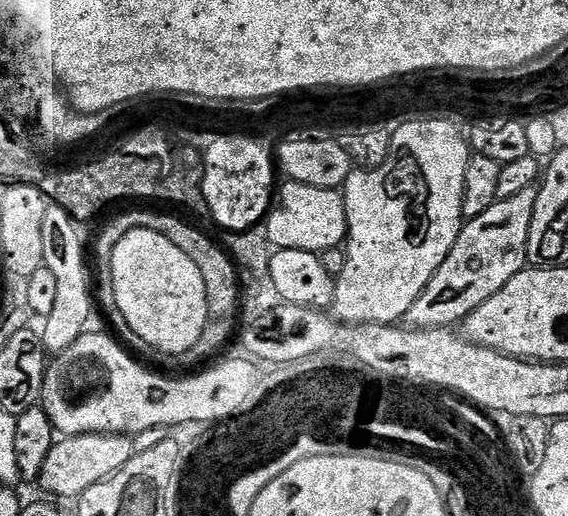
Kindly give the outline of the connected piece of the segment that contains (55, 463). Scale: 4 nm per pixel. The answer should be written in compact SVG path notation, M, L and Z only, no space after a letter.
M84 433L74 437L62 436L54 440L50 453L43 460L39 485L50 493L48 494L50 498L76 499L91 487L95 487L95 483L118 473L133 458L135 452L133 441L132 436L123 433Z

